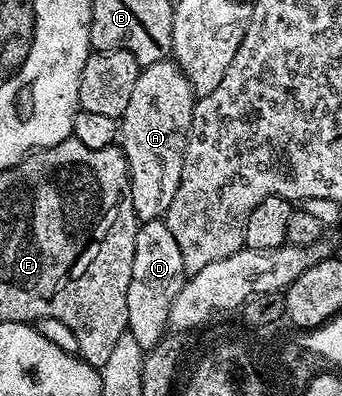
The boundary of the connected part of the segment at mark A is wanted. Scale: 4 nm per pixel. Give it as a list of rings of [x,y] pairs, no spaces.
[[[155,62],[141,69],[138,84],[134,84],[134,92],[130,96],[130,105],[118,122],[118,145],[128,161],[134,212],[141,223],[163,219],[170,208],[170,200],[174,200],[174,192],[178,192],[178,184],[182,180],[184,149],[188,143],[188,129],[192,123],[193,105],[192,86],[175,62]]]

